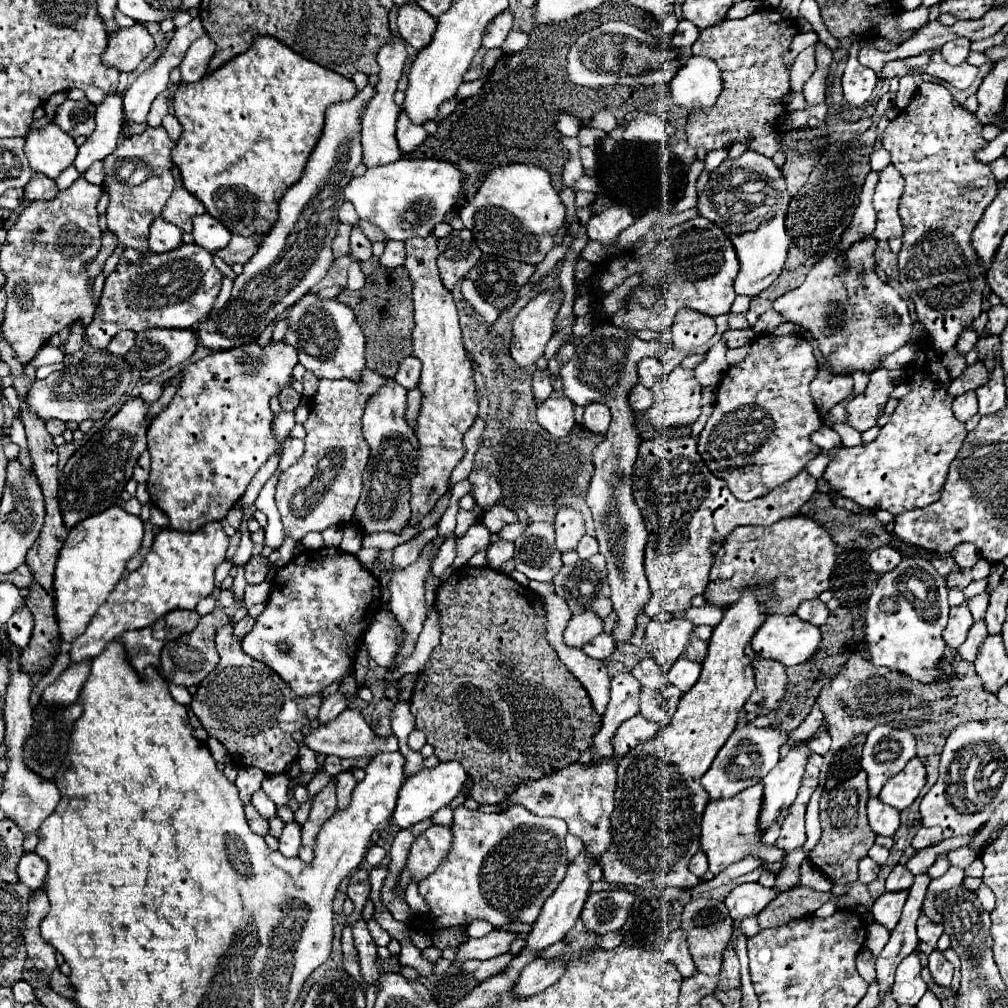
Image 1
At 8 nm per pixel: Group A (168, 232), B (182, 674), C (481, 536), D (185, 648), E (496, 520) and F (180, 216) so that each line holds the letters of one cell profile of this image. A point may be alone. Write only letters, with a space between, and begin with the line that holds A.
A
B D
C
E
F

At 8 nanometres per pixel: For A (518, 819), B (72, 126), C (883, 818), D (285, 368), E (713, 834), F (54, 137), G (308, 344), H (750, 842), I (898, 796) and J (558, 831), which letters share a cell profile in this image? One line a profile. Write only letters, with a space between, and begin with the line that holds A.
A J
B
C
D
E H
F
G
I

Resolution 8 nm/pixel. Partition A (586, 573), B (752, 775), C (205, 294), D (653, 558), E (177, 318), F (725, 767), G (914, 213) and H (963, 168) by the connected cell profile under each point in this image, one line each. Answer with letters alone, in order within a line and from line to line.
A
B F
C E
D
G H

